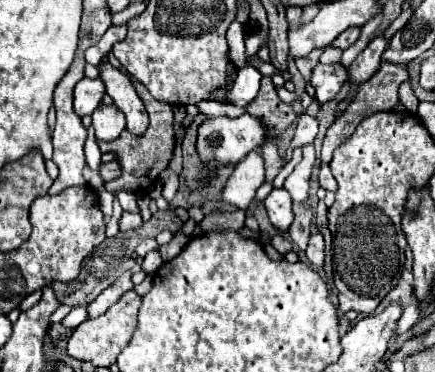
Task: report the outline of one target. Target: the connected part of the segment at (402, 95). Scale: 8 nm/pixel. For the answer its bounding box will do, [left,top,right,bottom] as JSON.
[398,79,419,114]

